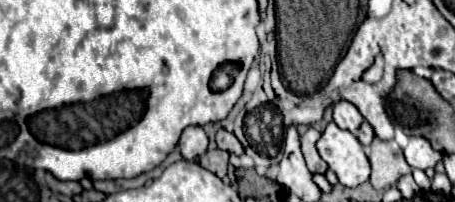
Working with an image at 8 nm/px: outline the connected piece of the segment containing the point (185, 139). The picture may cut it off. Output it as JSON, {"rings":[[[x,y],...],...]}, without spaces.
{"rings":[[[187,127],[179,139],[179,149],[187,161],[195,161],[197,157],[201,157],[207,151],[207,135],[203,127]]]}

